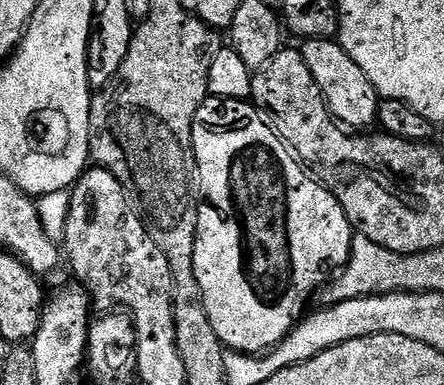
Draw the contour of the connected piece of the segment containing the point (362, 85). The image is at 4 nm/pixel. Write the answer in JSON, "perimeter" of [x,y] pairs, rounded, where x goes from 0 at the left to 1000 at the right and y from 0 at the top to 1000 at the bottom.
{"perimeter":[[[761,101],[682,104],[678,132],[687,171],[696,171],[696,192],[705,192],[705,213],[714,213],[745,299],[784,338],[833,335],[827,330],[854,309],[856,242],[847,239],[840,213],[831,213],[822,182],[777,140]]]}

